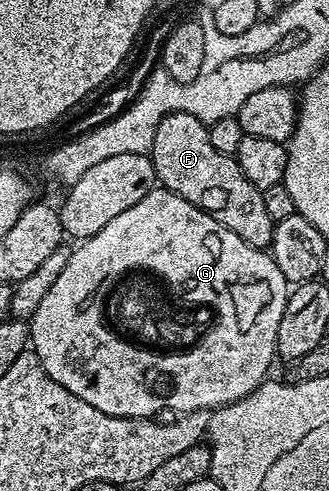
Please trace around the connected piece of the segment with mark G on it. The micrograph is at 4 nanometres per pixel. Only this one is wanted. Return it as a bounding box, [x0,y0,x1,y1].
[28,186,288,419]

